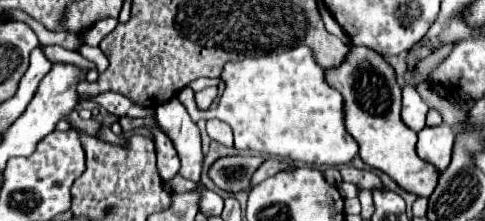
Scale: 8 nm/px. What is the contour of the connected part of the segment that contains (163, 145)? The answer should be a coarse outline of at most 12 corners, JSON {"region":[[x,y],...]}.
{"region":[[157,130],[157,164],[165,182],[179,174],[169,138]]}

